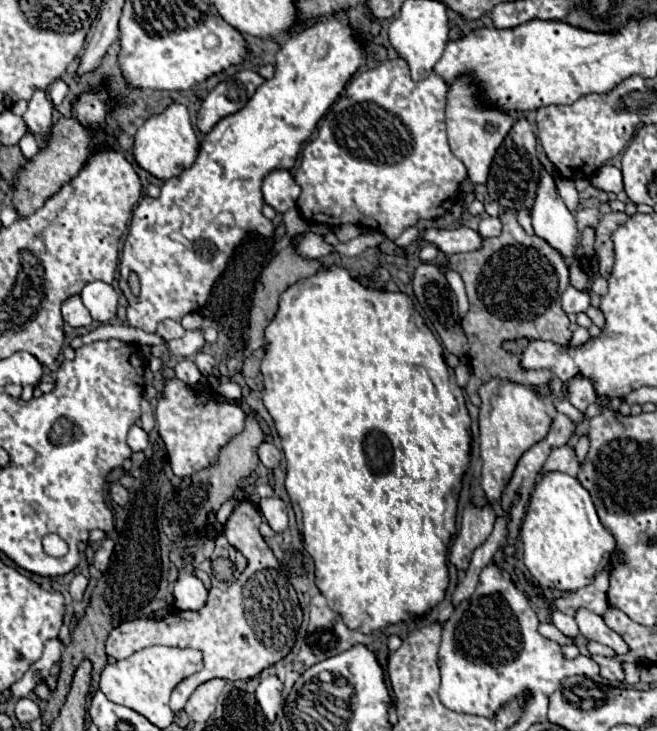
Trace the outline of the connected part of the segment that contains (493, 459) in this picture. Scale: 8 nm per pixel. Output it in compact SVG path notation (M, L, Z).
M490 380L480 386L480 456L482 456L482 490L490 504L498 504L520 456L540 442L552 424L544 400L532 386L512 384L508 380Z

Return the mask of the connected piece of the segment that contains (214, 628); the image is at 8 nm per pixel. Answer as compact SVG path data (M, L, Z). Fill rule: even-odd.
M242 500L228 522L224 524L224 534L228 542L240 550L248 566L242 576L230 584L228 590L212 588L208 602L198 612L176 610L162 620L132 620L124 622L112 630L106 640L106 654L122 660L148 646L178 646L178 648L198 648L204 654L204 670L182 680L172 692L172 710L184 708L188 696L204 682L212 678L222 680L250 680L256 678L268 666L274 666L294 648L298 628L302 624L302 610L296 592L288 578L282 574L280 564L264 538L258 532L262 522L260 510Z

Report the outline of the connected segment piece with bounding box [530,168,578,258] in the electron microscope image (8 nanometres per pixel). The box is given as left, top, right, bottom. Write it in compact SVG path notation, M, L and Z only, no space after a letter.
M544 168L540 172L536 200L532 204L530 216L536 236L552 244L564 258L574 254L574 248L578 246L574 214L564 206L562 198L558 196L552 174Z

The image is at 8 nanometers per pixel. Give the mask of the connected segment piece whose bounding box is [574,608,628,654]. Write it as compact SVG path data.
M578 608L576 612L576 622L578 622L578 628L580 628L580 634L586 638L586 640L596 640L600 644L606 644L610 646L614 652L618 654L624 654L628 652L628 646L624 644L624 640L616 634L616 632L610 632L608 626L604 624L602 616L594 614L592 610L588 608Z

